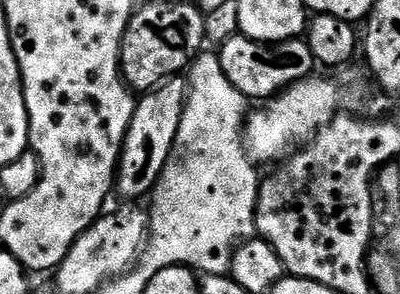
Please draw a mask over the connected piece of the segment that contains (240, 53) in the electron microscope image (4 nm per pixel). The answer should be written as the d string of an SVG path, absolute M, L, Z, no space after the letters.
M235 36L220 42L219 56L223 75L235 83L235 87L247 99L265 97L272 99L282 89L295 85L306 77L314 76L315 62L311 47L303 39L279 41L276 45L266 45L263 41L252 41L250 37Z

